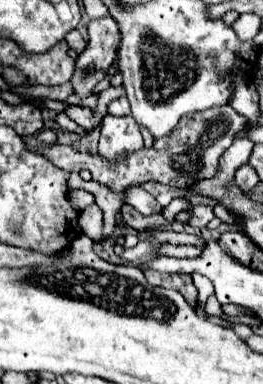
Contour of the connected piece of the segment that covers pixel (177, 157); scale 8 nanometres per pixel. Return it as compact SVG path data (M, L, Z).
M223 104L219 108L207 108L203 112L183 116L179 120L177 128L169 136L155 140L151 150L141 148L139 152L129 154L127 158L119 160L117 164L109 164L101 156L81 154L65 144L41 144L39 154L69 174L81 172L81 168L89 170L93 174L93 180L105 184L113 192L123 192L125 188L129 188L133 184L141 184L141 182L149 182L149 180L183 188L191 182L211 178L217 172L221 154L231 146L231 142L235 140L235 134L239 130L243 130L245 124L247 124L247 120L243 116L239 116L229 104Z

